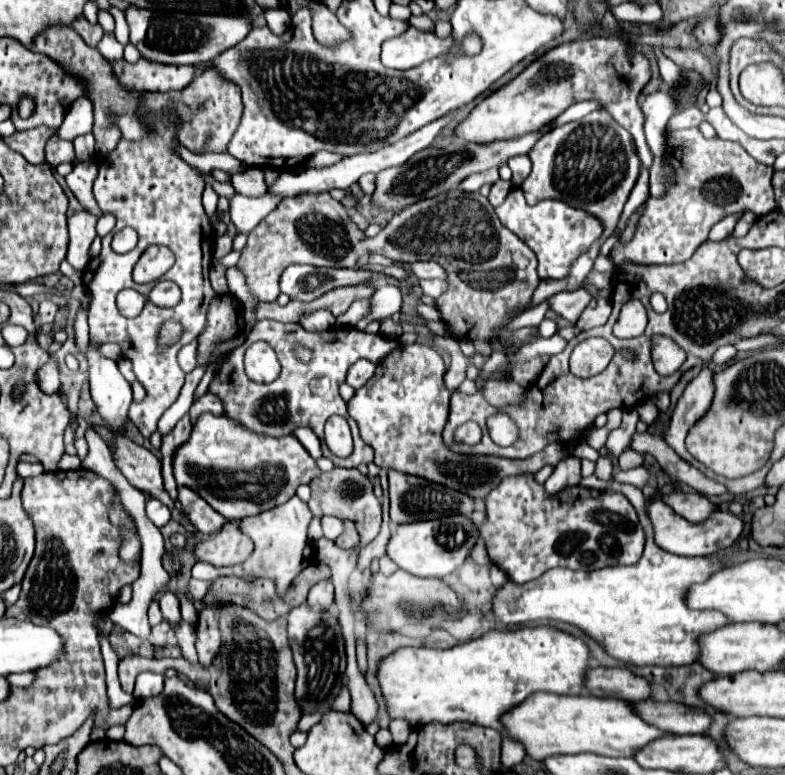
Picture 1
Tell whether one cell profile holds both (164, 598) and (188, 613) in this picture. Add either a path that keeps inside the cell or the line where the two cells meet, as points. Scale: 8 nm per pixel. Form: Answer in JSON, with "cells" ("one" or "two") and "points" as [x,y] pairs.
{"cells":"two","points":[[178,594],[182,620]]}

